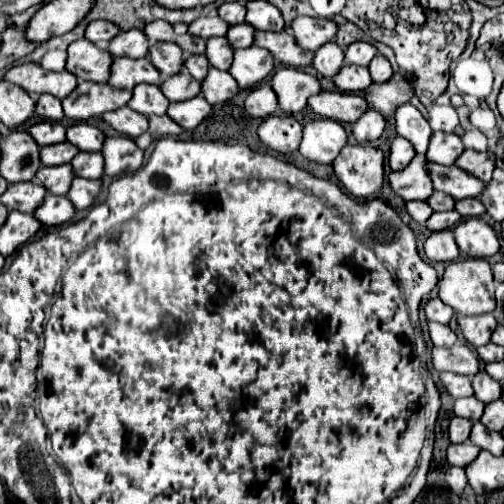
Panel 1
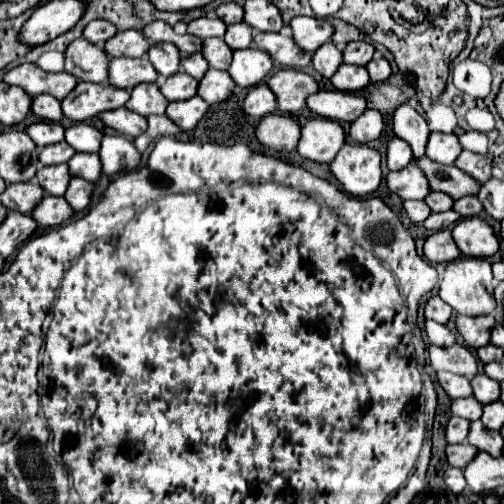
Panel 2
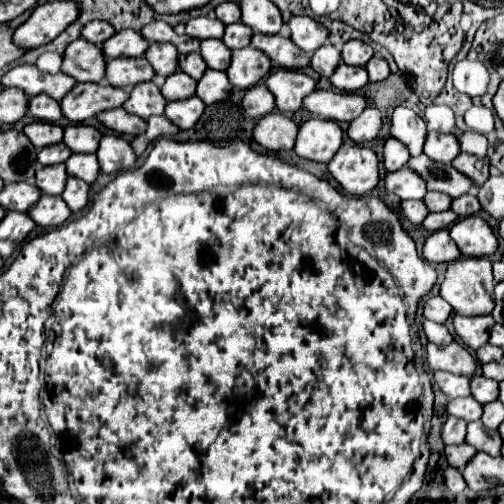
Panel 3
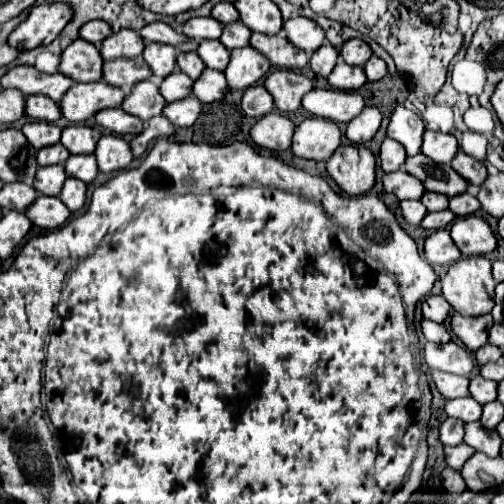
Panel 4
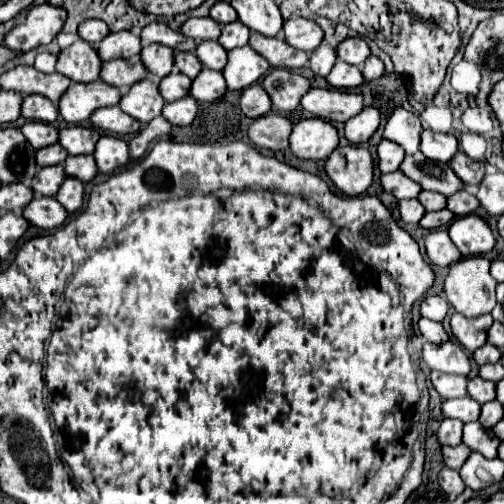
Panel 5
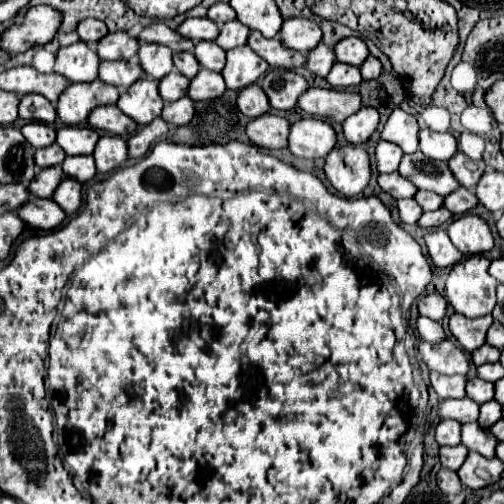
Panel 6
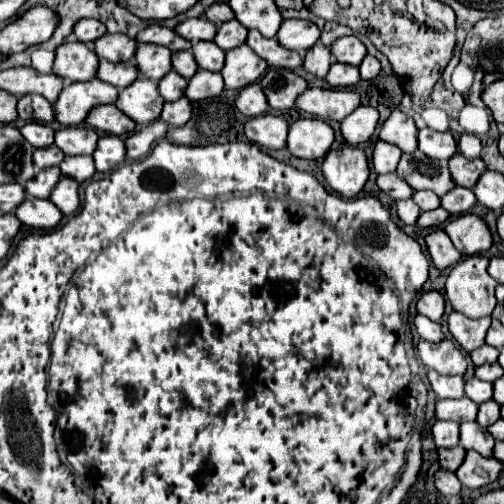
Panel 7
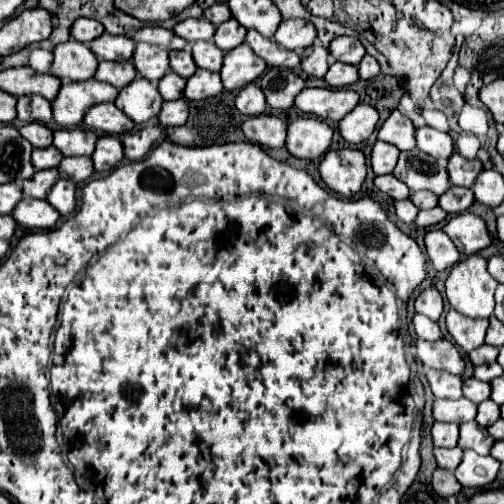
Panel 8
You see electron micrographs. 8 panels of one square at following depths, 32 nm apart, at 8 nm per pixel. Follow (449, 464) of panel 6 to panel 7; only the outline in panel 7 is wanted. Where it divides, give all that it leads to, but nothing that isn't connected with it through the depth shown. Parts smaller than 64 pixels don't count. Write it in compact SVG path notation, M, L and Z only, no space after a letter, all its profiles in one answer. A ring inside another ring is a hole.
M456 446L456 448L438 448L440 466L446 468L446 470L456 472L456 468L460 468L460 464L464 460L464 454L466 454L466 450L460 448L460 446Z

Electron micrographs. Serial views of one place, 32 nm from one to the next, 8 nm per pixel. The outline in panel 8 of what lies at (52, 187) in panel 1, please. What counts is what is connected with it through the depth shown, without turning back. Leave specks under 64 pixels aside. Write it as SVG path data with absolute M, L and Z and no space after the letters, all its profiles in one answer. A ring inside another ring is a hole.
M48 168L48 170L38 170L30 180L24 182L22 190L24 194L32 196L32 198L46 198L48 192L52 190L52 186L58 180L58 168Z

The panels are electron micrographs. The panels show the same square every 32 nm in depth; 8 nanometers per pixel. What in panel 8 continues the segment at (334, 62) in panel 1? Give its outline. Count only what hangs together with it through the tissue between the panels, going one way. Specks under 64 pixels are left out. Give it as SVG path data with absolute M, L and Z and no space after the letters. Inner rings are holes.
M320 42L306 48L302 54L302 70L316 78L324 78L328 72L328 48L324 48Z

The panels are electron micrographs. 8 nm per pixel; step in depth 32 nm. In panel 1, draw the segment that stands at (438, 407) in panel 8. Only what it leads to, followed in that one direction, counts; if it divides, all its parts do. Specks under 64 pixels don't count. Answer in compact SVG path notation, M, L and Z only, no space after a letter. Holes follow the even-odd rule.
M474 396L460 398L460 400L454 402L454 414L462 416L462 418L468 418L472 422L478 422L482 412L484 412L484 404L480 400L476 400Z

